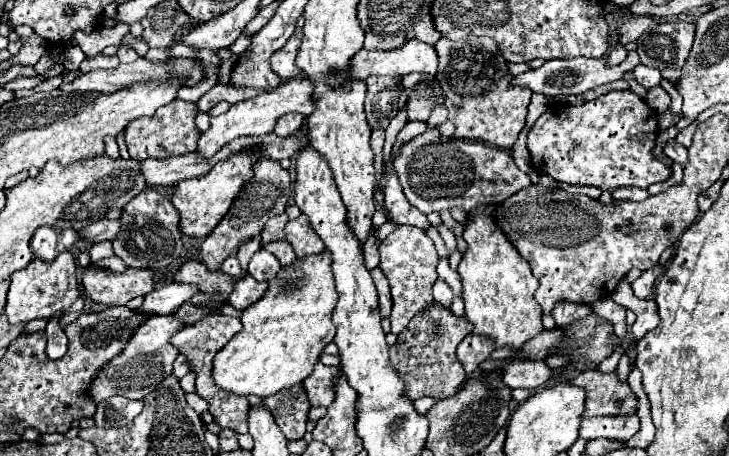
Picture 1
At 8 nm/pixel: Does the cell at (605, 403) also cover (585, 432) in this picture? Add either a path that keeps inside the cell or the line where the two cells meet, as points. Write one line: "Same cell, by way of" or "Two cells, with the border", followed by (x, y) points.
Two cells, with the border (582, 418), (589, 419), (594, 417), (605, 417), (606, 415), (609, 415), (610, 417), (621, 417), (636, 414)

